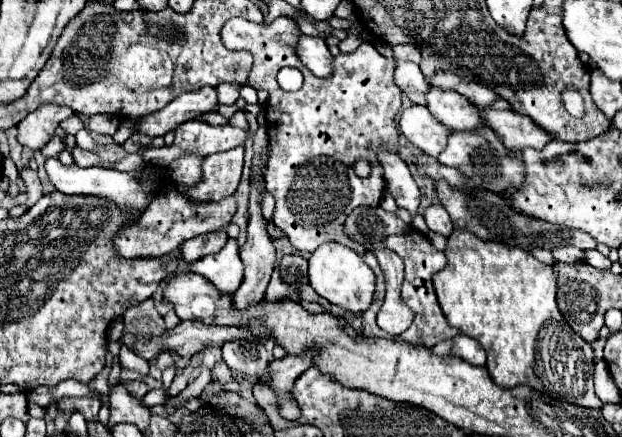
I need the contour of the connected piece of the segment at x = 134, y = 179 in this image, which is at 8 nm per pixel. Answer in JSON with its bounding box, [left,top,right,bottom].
[45,159,157,211]

